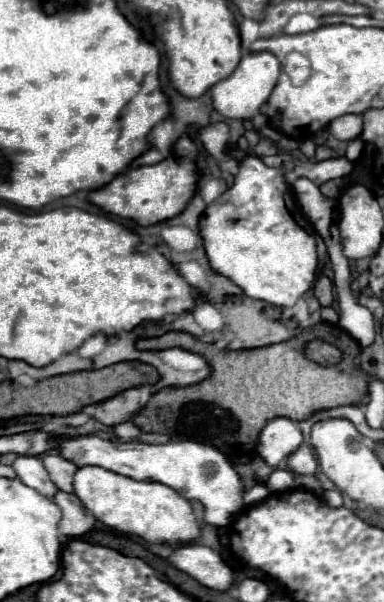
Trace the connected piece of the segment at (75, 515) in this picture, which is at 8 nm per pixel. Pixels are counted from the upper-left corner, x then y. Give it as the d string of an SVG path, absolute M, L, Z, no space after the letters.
M56 491L54 503L62 509L62 519L58 523L58 533L64 537L82 537L86 531L94 527L94 515L78 501L74 493L62 493Z

